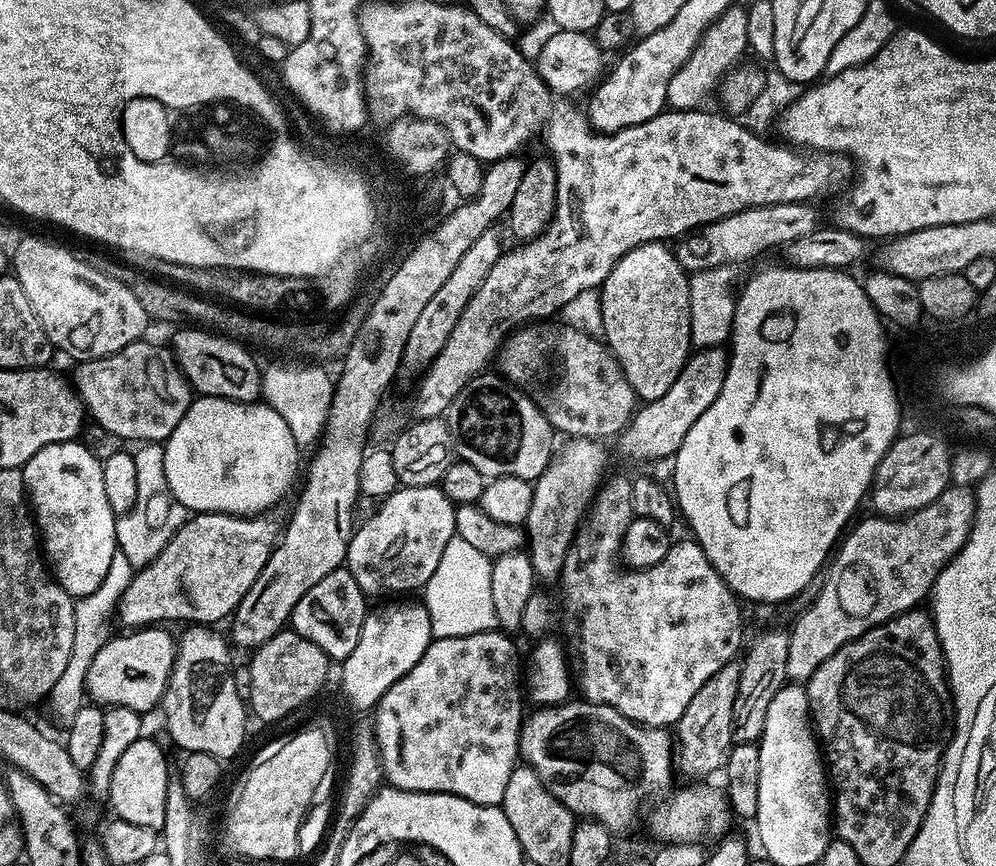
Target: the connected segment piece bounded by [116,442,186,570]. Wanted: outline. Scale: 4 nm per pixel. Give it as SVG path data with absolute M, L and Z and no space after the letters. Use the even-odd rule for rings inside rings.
M144 442L134 452L134 470L138 473L138 498L132 509L116 522L118 551L126 554L133 569L143 570L162 554L168 540L184 524L186 509L176 503L166 482L164 450L159 443Z

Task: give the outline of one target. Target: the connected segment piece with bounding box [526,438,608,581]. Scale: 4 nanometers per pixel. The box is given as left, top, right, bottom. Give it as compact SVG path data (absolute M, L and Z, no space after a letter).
M565 439L564 449L555 453L554 459L549 463L548 469L534 482L532 489L532 509L528 512L526 521L528 536L530 539L530 555L532 568L541 581L555 581L564 569L564 559L570 550L572 540L580 529L580 522L585 512L592 507L592 499L596 496L596 490L605 479L604 463L608 456L604 453L605 445L599 440Z

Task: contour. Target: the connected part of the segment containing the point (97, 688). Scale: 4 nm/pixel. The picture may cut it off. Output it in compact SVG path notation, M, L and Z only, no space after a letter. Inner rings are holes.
M145 626L124 634L128 636L109 638L90 662L84 678L87 695L93 696L97 705L126 706L141 714L147 714L155 704L157 707L164 699L174 655L174 636L164 628Z

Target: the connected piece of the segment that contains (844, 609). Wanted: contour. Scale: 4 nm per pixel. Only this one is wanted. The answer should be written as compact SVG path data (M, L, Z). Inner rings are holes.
M949 486L942 495L934 498L934 502L909 516L889 518L872 514L856 529L853 527L839 541L820 592L803 609L804 613L788 632L788 680L808 681L814 670L818 670L818 666L822 666L822 662L826 662L826 658L842 646L857 640L874 626L885 624L887 620L923 605L920 603L929 599L938 574L963 550L974 521L976 498L973 489Z

